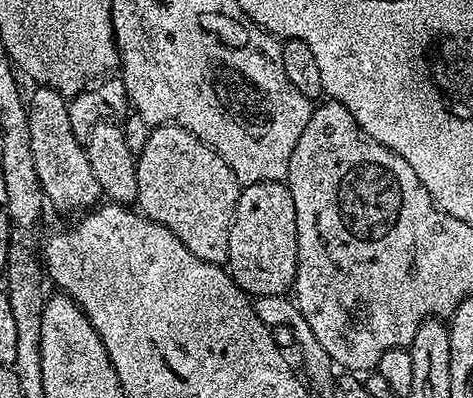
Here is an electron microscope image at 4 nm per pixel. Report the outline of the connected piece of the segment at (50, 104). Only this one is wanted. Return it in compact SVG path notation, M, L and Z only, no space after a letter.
M38 85L36 89L37 91L35 91L33 95L28 95L27 105L31 134L32 159L35 160L35 171L38 173L39 184L42 186L44 201L49 204L53 202L53 206L57 210L81 210L77 212L88 211L90 208L96 207L98 203L102 201L103 195L99 188L99 180L95 180L95 172L91 172L91 164L87 160L87 152L85 151L84 145L79 141L79 139L77 139L75 132L71 132L71 116L69 115L69 103L66 95L59 93L58 90L52 90L50 86Z

